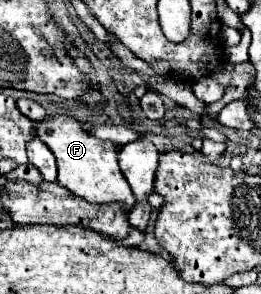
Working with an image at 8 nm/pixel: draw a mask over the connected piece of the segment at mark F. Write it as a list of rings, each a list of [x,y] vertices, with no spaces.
[[[54,112],[46,114],[40,122],[36,122],[36,136],[52,150],[58,162],[58,180],[64,188],[74,192],[76,196],[92,202],[92,204],[108,204],[122,202],[128,210],[134,206],[132,190],[124,180],[118,168],[118,144],[112,140],[100,140],[90,134],[88,124],[80,122],[68,114]]]

